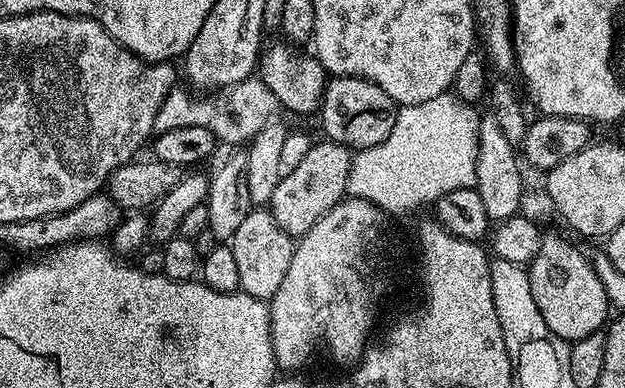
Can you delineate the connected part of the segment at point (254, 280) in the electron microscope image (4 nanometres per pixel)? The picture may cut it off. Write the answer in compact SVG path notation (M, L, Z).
M251 209L248 217L236 229L236 233L228 241L232 249L232 258L236 260L236 266L240 272L240 289L245 295L251 295L257 299L268 301L280 289L285 274L288 273L288 265L292 265L292 253L295 240L280 225L276 225L276 219L272 217L269 209Z

